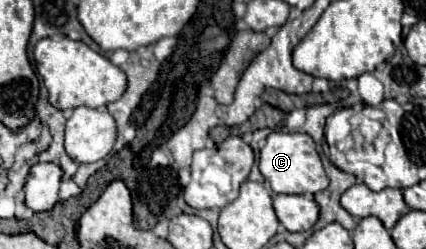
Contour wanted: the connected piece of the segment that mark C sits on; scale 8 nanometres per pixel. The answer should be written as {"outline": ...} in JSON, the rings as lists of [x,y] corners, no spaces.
{"outline":[[[275,131],[267,137],[265,147],[259,153],[259,171],[273,189],[273,193],[317,193],[329,185],[329,177],[323,169],[321,157],[313,139],[307,133],[281,133]]]}

